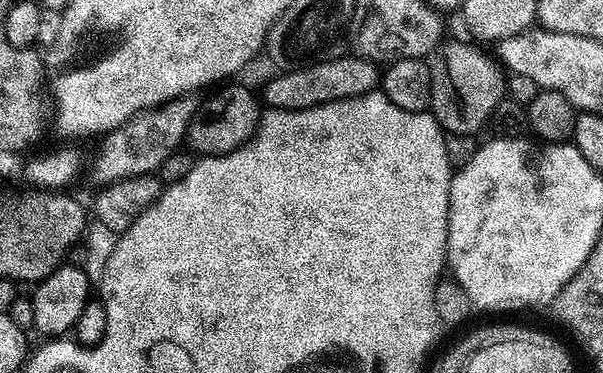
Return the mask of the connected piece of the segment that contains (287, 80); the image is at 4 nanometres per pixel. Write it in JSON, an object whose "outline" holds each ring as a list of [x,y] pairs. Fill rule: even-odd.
{"outline":[[[346,53],[338,59],[316,63],[310,67],[295,67],[282,70],[265,87],[265,99],[270,108],[307,109],[330,103],[336,99],[350,99],[378,90],[383,74],[382,68],[372,59],[364,59],[356,53]]]}

